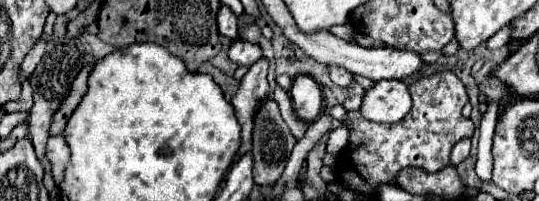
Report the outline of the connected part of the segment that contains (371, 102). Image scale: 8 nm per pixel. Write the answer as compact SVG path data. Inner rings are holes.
M401 80L375 82L363 96L361 114L367 120L395 124L411 110L411 96Z

